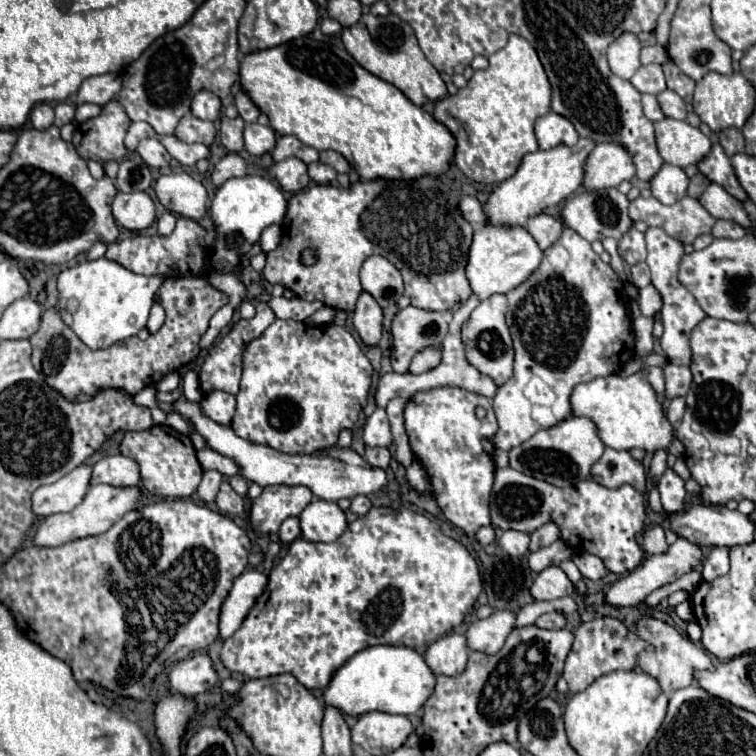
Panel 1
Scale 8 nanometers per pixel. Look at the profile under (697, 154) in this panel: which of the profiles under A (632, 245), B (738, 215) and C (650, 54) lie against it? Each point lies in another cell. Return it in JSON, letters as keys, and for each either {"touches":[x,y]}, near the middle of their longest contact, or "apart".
{"A":"apart","B":"apart","C":"apart"}

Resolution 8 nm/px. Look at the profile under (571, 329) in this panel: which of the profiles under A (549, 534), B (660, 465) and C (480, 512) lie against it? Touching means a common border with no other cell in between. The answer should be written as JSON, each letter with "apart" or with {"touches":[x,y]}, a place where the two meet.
{"A":"apart","B":"apart","C":{"touches":[496,420]}}

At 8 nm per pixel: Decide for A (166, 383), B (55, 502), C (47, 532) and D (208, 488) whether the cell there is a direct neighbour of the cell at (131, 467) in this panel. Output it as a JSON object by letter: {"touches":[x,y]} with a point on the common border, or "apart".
{"A":"apart","B":{"touches":[91,474]},"C":{"touches":[115,486]},"D":"apart"}

